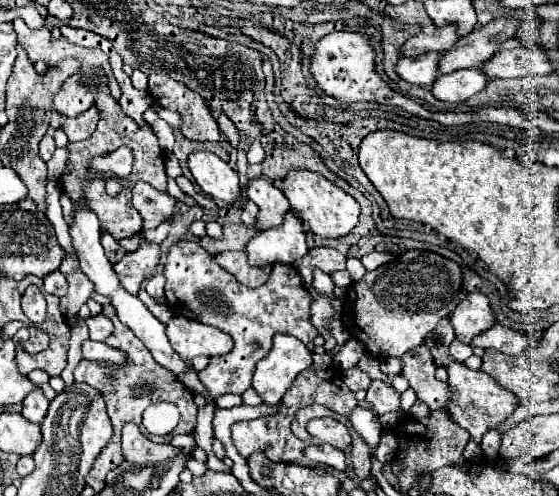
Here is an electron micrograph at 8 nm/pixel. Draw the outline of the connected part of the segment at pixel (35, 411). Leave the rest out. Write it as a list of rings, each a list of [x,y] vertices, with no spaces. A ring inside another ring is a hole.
[[[33,391],[31,395],[27,395],[27,397],[25,397],[21,415],[23,415],[27,421],[41,423],[41,419],[45,417],[47,405],[49,405],[49,401],[43,397],[43,393],[41,393],[41,391]]]

